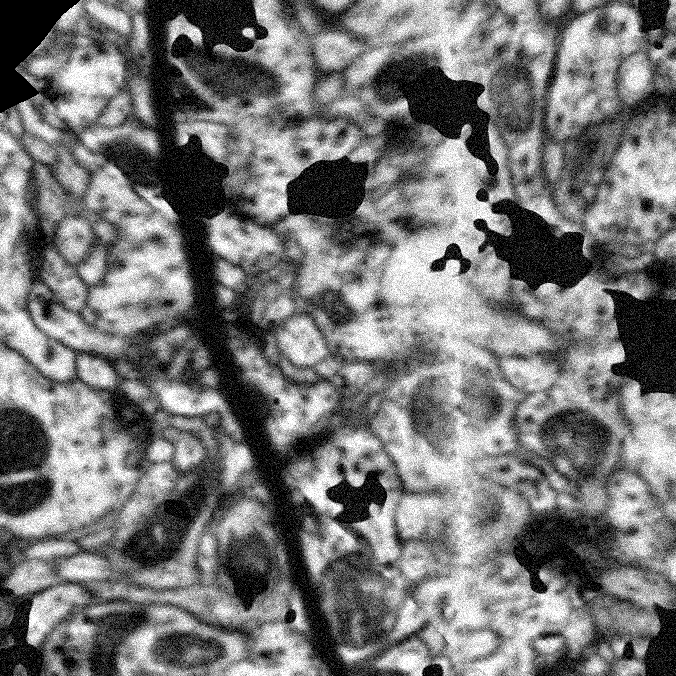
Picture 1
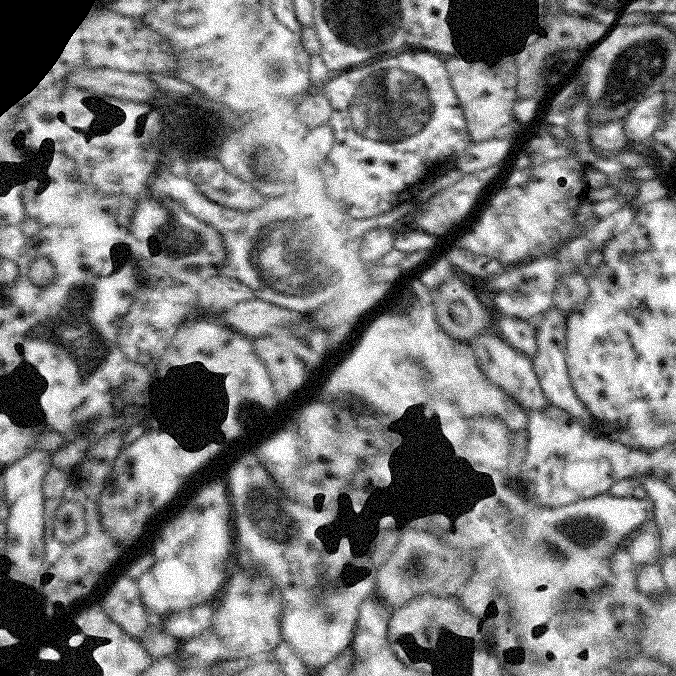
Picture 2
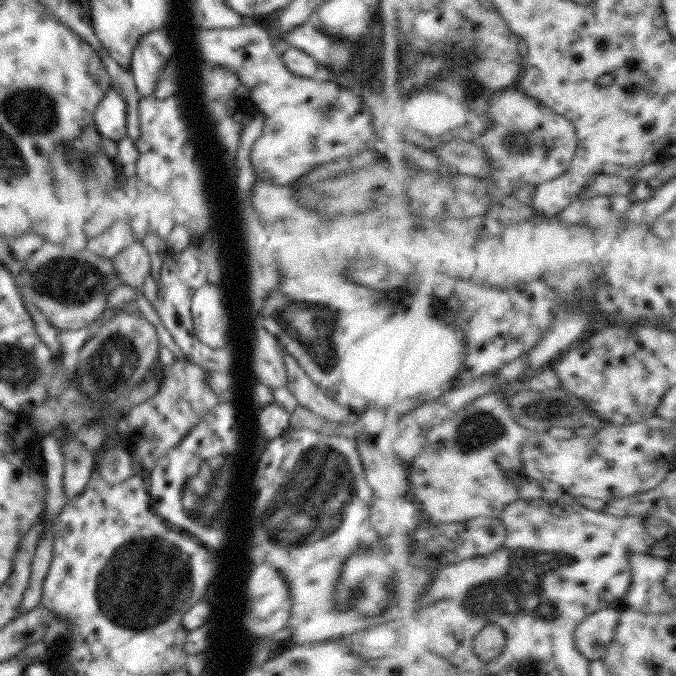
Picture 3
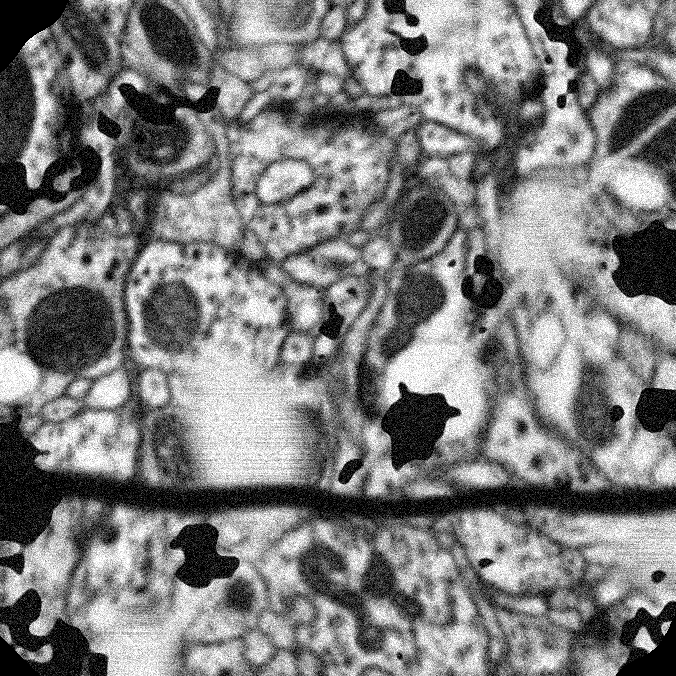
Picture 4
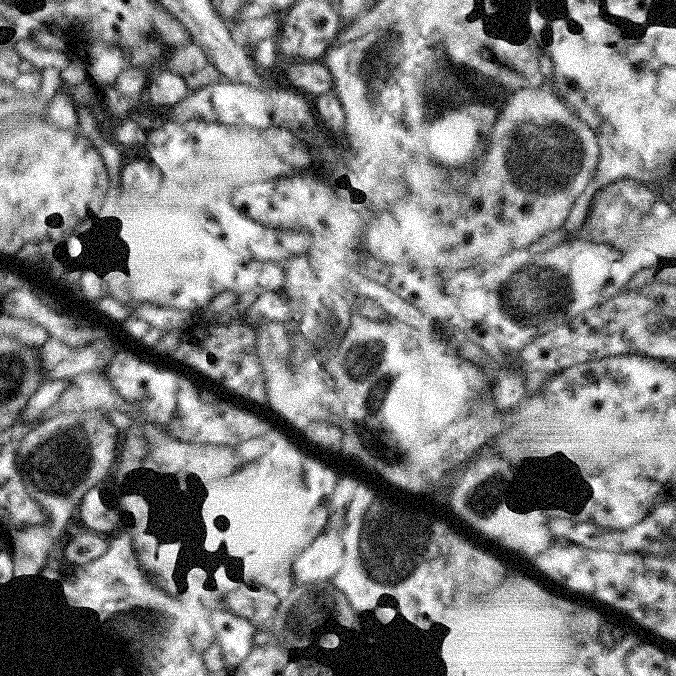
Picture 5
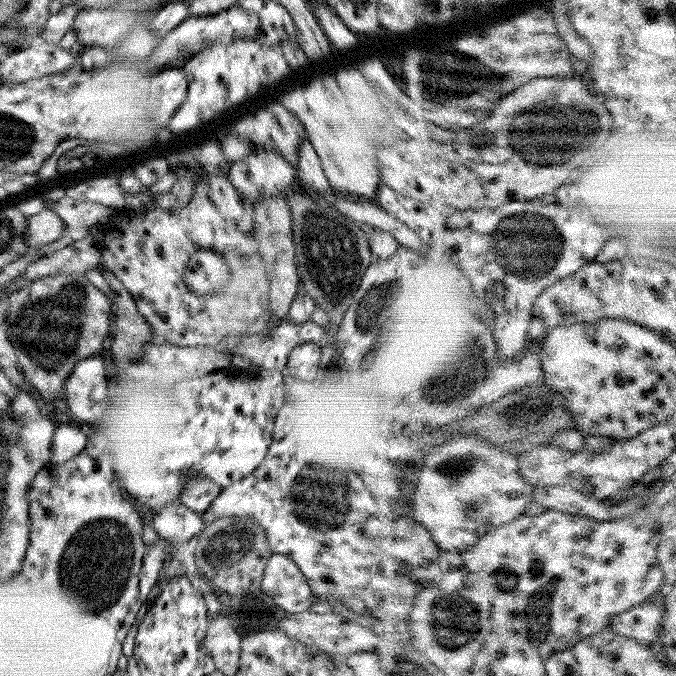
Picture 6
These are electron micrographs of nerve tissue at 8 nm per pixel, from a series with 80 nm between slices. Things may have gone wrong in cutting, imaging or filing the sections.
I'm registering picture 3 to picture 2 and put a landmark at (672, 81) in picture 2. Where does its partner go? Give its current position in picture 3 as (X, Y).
(67, 242)

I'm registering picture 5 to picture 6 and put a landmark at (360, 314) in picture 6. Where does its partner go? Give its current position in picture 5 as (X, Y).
(358, 368)

